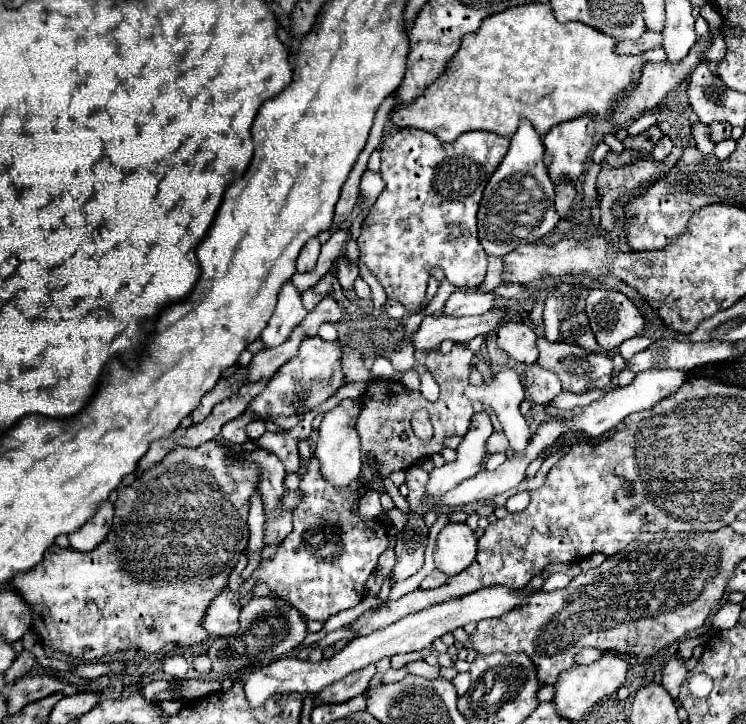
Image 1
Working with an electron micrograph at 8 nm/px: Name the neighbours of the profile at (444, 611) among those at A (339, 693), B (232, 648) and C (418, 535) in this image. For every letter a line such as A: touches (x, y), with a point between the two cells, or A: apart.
A: touches (344, 677)
B: touches (273, 660)
C: apart

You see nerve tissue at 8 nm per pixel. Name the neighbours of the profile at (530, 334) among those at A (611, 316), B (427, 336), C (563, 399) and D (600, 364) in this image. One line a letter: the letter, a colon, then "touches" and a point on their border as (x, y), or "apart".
A: apart
B: touches (501, 324)
C: apart
D: touches (537, 348)

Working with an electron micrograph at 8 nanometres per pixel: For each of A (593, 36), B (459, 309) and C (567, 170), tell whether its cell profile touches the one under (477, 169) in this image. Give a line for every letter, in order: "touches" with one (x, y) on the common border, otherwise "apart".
A: touches (457, 138)
B: touches (467, 290)
C: apart

